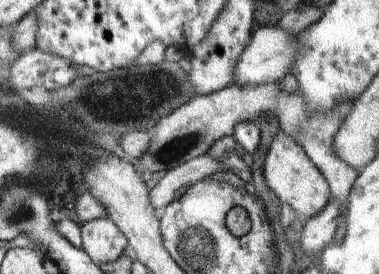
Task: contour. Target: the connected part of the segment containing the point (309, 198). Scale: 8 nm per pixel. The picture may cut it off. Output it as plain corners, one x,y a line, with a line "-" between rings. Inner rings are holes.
279,130
271,141
267,156
263,163
263,172
267,186
275,196
295,209
298,217
308,219
317,216
327,206
332,194
319,169
311,162
300,144
293,137

